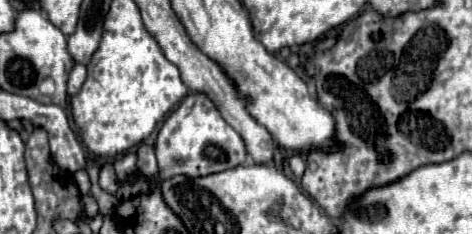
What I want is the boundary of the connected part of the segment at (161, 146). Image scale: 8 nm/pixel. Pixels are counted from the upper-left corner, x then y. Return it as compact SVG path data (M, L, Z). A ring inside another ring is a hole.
M203 93L187 95L181 101L181 105L167 117L155 141L155 155L159 163L161 181L165 177L175 177L175 175L187 175L187 177L211 175L247 163L247 151L243 139L229 123L225 123L225 119L217 113L215 105Z

